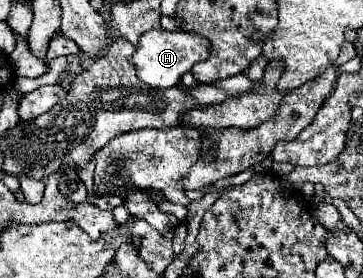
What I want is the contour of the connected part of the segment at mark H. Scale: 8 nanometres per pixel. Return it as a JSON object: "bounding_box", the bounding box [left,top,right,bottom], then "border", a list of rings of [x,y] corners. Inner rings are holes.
{"bounding_box":[132,30,210,88],"border":[[[148,30],[142,34],[136,52],[132,54],[132,62],[138,70],[138,76],[144,84],[152,88],[172,88],[178,86],[180,78],[192,70],[194,64],[204,62],[210,52],[208,40],[196,36],[192,32],[170,32],[170,30]]]}

